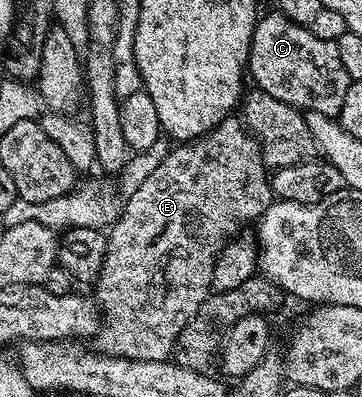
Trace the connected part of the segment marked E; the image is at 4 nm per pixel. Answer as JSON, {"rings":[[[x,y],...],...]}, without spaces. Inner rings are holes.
{"rings":[[[237,117],[224,119],[218,127],[213,127],[207,134],[199,136],[192,141],[181,141],[176,144],[174,151],[169,151],[149,171],[149,176],[134,189],[125,203],[125,208],[116,216],[111,230],[107,235],[107,246],[105,248],[105,264],[100,275],[95,280],[97,295],[95,302],[103,312],[101,329],[95,339],[95,347],[100,354],[112,355],[115,359],[134,359],[135,361],[159,361],[169,359],[174,354],[177,346],[179,333],[193,320],[195,313],[199,313],[199,305],[203,305],[205,298],[211,294],[213,287],[213,274],[217,264],[217,256],[221,254],[229,235],[240,223],[248,219],[257,221],[264,211],[271,206],[275,200],[273,188],[267,178],[267,168],[261,156],[261,147],[252,134],[243,126],[242,120]]]}

